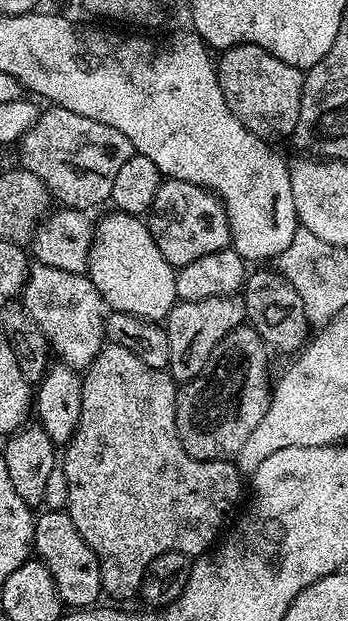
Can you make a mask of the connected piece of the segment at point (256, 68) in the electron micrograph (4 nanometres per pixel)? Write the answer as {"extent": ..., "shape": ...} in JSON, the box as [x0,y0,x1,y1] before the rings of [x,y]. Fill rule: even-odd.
{"extent":[217,43,304,141],"shape":[[[236,43],[218,56],[217,70],[221,93],[229,109],[258,139],[276,141],[294,136],[301,113],[304,72],[276,57],[256,43]]]}

